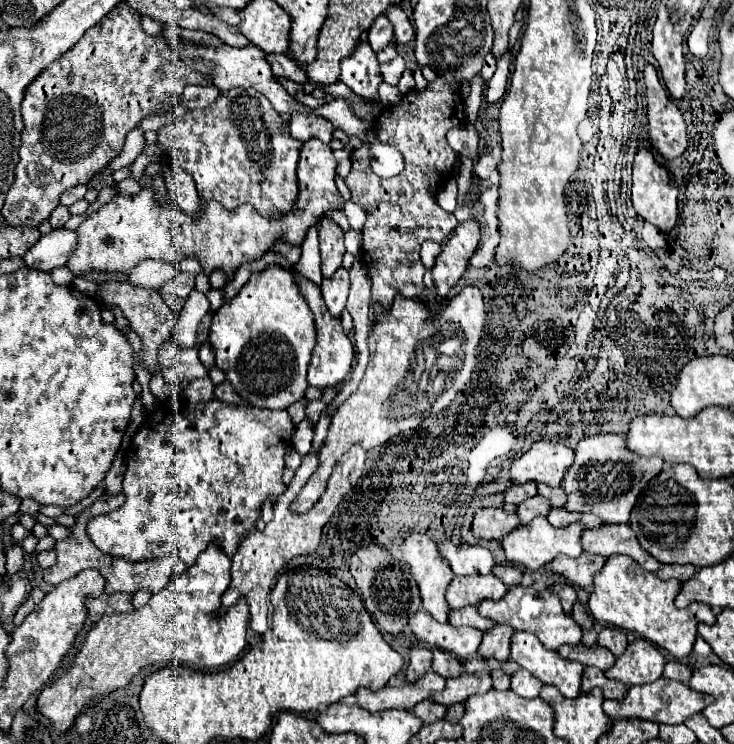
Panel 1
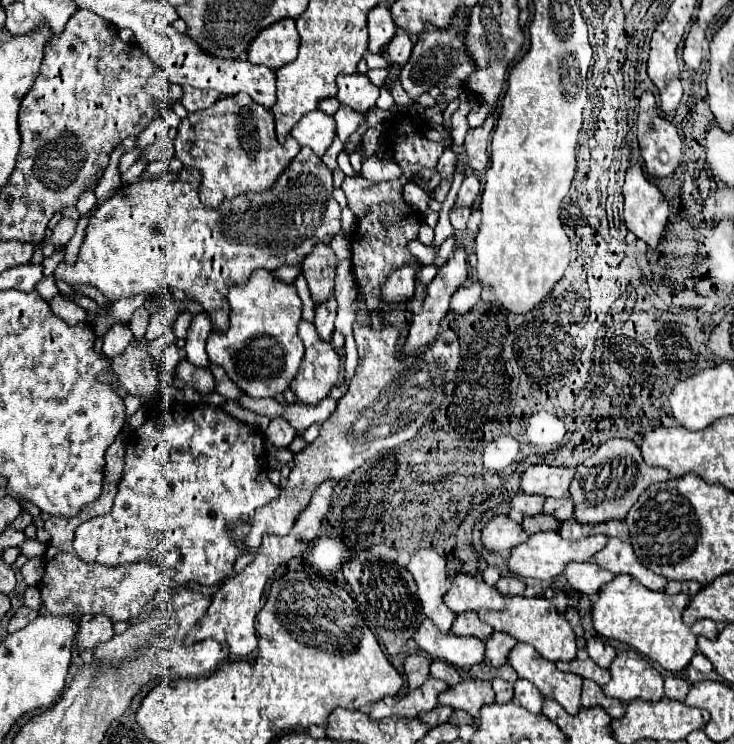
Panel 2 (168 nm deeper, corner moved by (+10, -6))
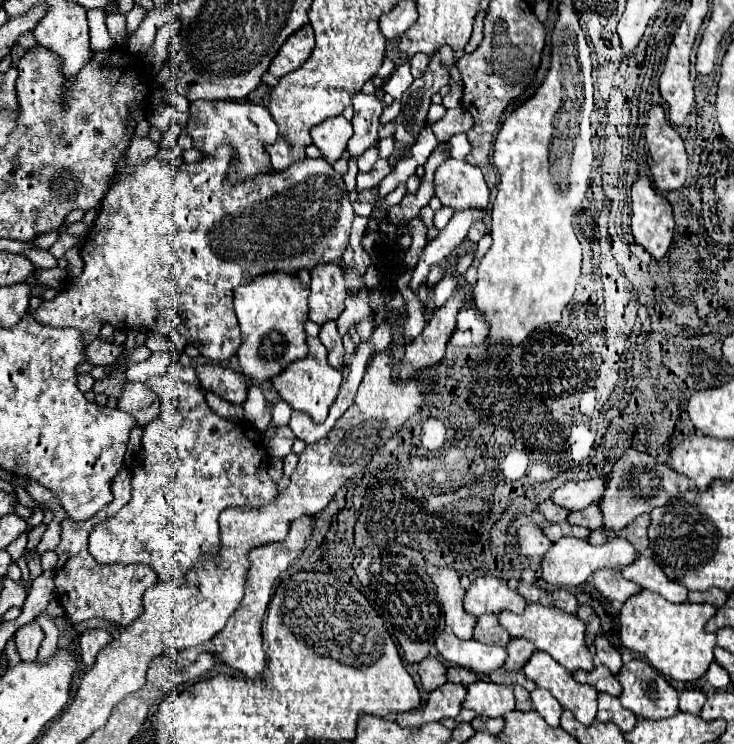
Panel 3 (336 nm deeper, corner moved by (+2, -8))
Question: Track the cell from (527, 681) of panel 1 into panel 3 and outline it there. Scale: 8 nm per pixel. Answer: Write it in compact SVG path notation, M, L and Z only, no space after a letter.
M536 688L530 696L532 696L534 710L538 710L540 716L552 728L558 728L560 726L560 716L562 716L562 706L558 704L558 700L548 690L544 690L544 688Z

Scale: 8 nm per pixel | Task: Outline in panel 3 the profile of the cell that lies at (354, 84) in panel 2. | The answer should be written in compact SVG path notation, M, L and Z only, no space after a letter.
M362 92L354 96L354 118L352 118L354 136L348 142L350 158L358 158L360 154L378 144L380 114L382 114L382 102L376 96L366 96Z

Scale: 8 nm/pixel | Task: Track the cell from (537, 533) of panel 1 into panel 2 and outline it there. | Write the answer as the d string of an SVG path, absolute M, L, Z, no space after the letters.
M538 532L538 534L532 534L520 546L514 546L510 550L508 570L512 574L516 574L516 576L522 576L522 578L550 580L556 574L560 574L568 562L586 562L586 560L590 560L598 550L602 550L604 544L606 544L606 536L604 534L588 536L588 538L580 540L580 542L570 542L570 540L564 540L562 536L558 536L556 532Z

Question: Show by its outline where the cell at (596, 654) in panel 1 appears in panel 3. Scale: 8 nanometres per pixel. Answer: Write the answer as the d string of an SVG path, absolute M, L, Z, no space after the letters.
M596 664L596 668L592 672L576 670L574 672L574 680L580 682L580 684L590 684L598 692L606 692L610 696L620 696L620 692L622 692L620 682L616 680L616 676L604 664Z

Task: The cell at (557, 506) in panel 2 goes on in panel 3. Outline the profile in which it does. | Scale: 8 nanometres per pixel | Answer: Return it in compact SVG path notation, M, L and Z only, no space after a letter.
M592 504L590 508L584 508L582 512L572 512L572 514L570 514L570 524L586 526L586 528L590 528L590 530L604 528L604 518L602 518L600 506Z

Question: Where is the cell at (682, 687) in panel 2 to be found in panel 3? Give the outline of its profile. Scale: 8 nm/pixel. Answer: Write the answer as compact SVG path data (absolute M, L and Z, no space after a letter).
M684 690L680 692L680 710L690 714L700 714L702 706L706 702L706 694L700 690Z

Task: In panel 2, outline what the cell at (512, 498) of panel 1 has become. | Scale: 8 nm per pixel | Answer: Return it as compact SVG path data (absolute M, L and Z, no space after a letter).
M518 492L518 494L512 498L510 508L520 510L524 516L534 516L534 514L542 512L542 502L544 502L542 496L536 496L536 494L532 496L532 494L522 494L522 492Z

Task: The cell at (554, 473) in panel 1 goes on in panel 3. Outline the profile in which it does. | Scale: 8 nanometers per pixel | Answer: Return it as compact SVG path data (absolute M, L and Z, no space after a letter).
M590 478L586 482L568 482L554 492L552 502L568 510L582 510L590 504L600 504L604 498L604 488L606 488L606 478Z

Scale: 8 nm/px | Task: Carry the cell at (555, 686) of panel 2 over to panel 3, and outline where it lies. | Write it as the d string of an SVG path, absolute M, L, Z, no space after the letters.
M536 650L524 666L524 674L528 680L536 682L536 686L542 686L554 694L562 708L570 710L578 722L584 726L594 724L598 690L578 684L564 666L552 660L550 654Z

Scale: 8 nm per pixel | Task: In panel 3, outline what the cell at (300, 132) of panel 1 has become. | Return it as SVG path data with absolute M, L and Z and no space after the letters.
M334 116L334 118L324 120L322 126L318 124L318 128L314 128L312 140L322 150L326 162L334 164L342 156L352 134L354 130L352 130L350 120L346 120L344 116Z

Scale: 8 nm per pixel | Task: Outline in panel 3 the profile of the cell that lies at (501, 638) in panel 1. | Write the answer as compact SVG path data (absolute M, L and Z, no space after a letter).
M512 638L506 650L508 650L508 658L506 658L504 668L522 670L524 664L530 660L530 656L536 652L536 646L524 638Z

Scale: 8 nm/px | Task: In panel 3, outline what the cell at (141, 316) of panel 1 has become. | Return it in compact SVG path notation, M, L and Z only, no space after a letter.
M128 382L124 384L122 396L118 400L118 408L130 416L134 416L136 426L146 426L150 420L154 420L160 412L158 396L142 382Z

